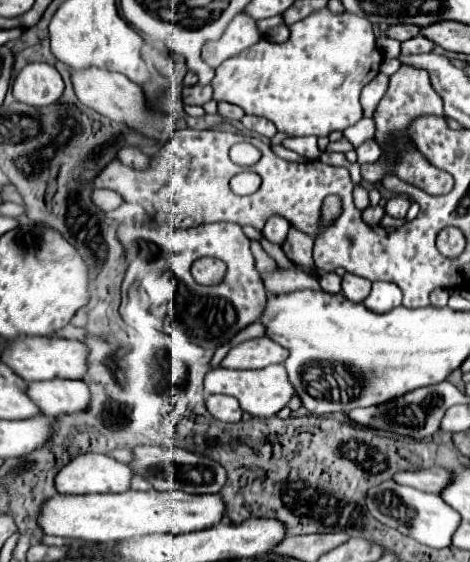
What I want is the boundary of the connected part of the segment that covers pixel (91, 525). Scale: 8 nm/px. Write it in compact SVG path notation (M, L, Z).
M134 492L122 494L54 494L44 500L38 514L38 526L44 534L74 538L84 542L120 542L132 536L144 536L154 532L186 534L204 530L220 522L224 504L220 496L188 496L186 492Z

